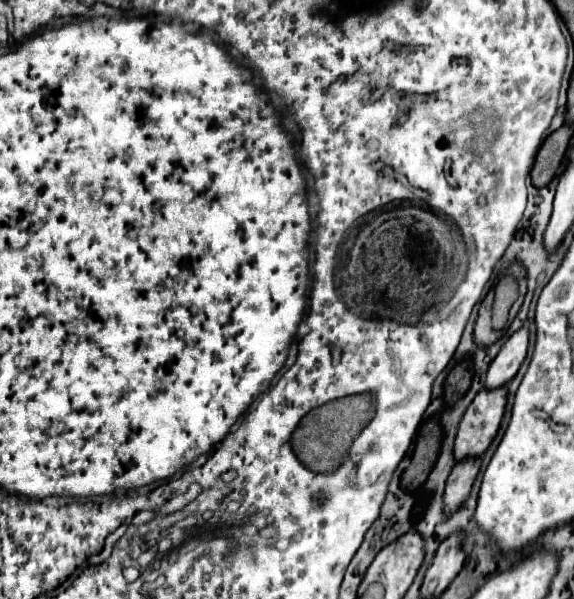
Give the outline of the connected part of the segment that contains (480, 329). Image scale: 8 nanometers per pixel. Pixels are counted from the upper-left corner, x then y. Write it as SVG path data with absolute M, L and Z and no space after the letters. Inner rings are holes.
M490 290L490 292L486 294L486 298L482 300L482 304L480 304L478 320L476 320L476 324L474 324L474 344L480 346L480 348L488 348L488 346L492 346L492 344L502 336L502 332L494 332L492 326L490 326L492 298L494 298L494 292Z

